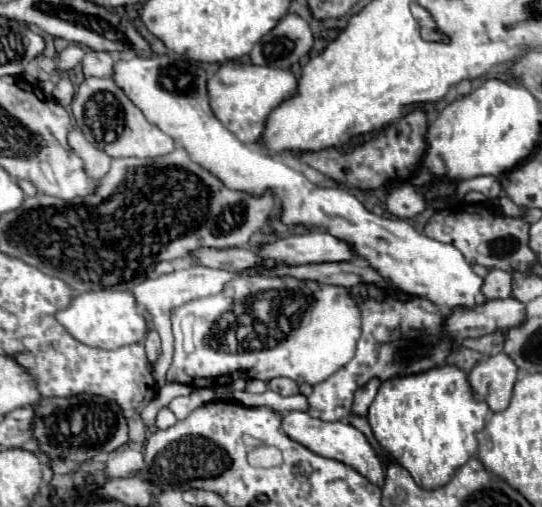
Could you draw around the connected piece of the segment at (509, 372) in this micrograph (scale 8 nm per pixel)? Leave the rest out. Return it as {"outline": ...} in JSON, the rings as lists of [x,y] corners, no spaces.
{"outline":[[[497,354],[479,362],[469,372],[469,382],[475,390],[477,400],[485,400],[493,412],[499,412],[509,406],[517,374],[517,364],[513,364],[509,356]]]}

